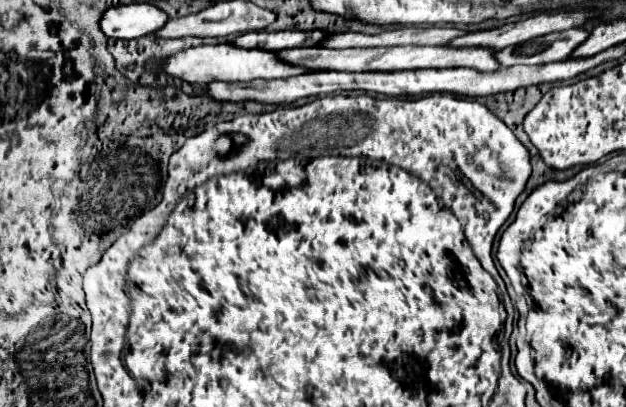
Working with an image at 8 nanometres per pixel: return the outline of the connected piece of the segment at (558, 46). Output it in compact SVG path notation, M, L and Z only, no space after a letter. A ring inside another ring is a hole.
M571 28L567 32L547 34L543 38L529 40L527 44L515 44L511 48L503 48L499 52L501 66L515 66L515 64L549 64L567 60L577 46L581 46L589 38L589 30L585 28Z

